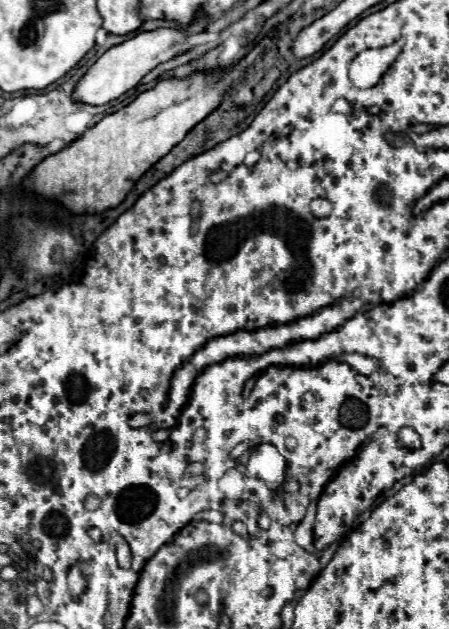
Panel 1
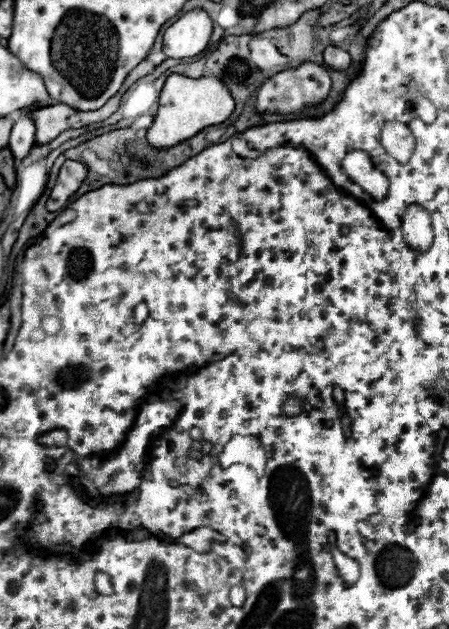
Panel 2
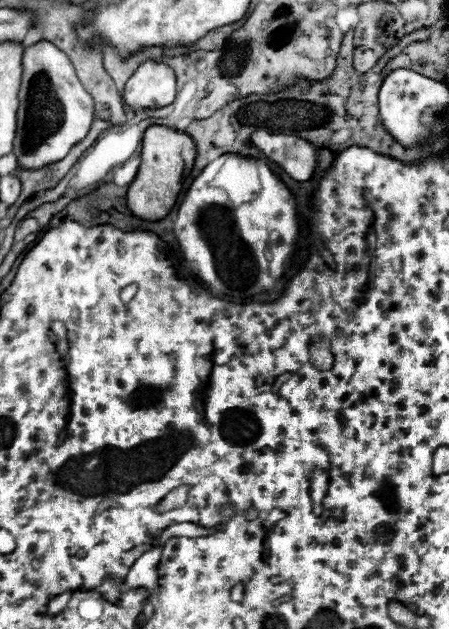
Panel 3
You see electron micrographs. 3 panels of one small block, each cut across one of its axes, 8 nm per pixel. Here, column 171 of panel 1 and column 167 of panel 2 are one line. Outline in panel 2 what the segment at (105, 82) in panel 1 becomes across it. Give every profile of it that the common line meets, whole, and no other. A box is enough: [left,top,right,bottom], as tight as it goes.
[162,10,212,58]

